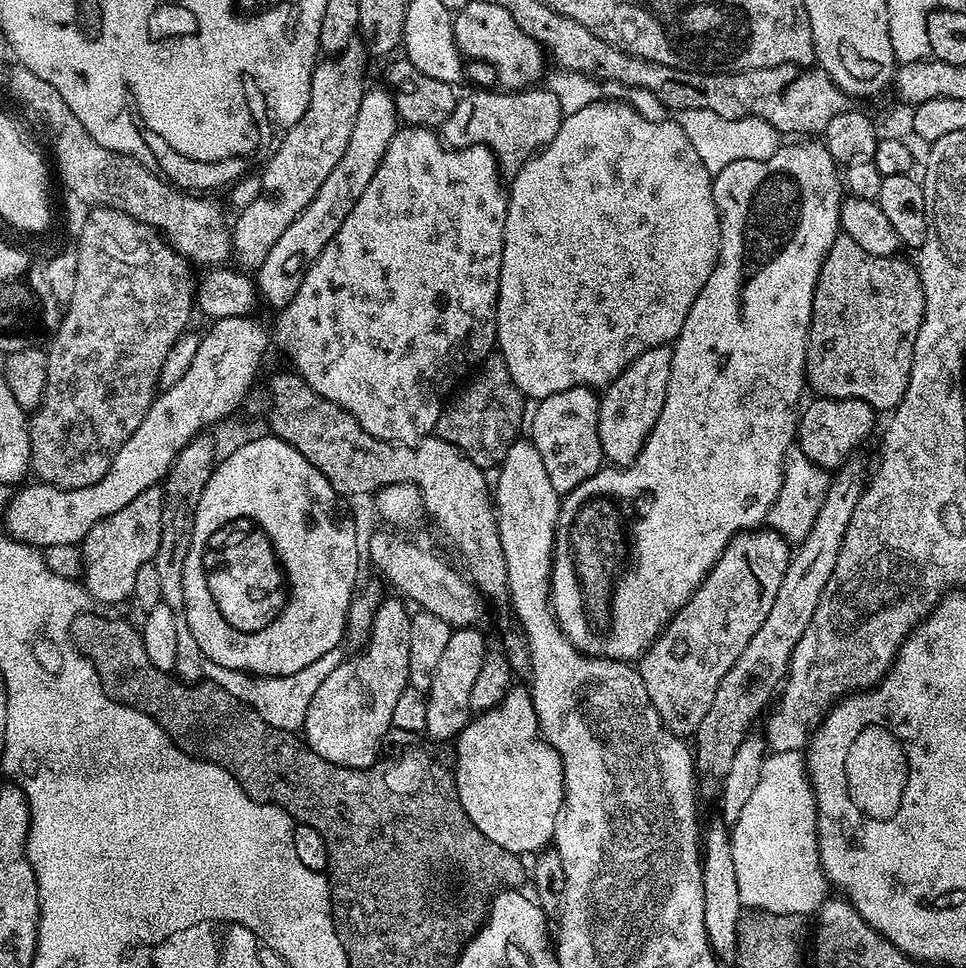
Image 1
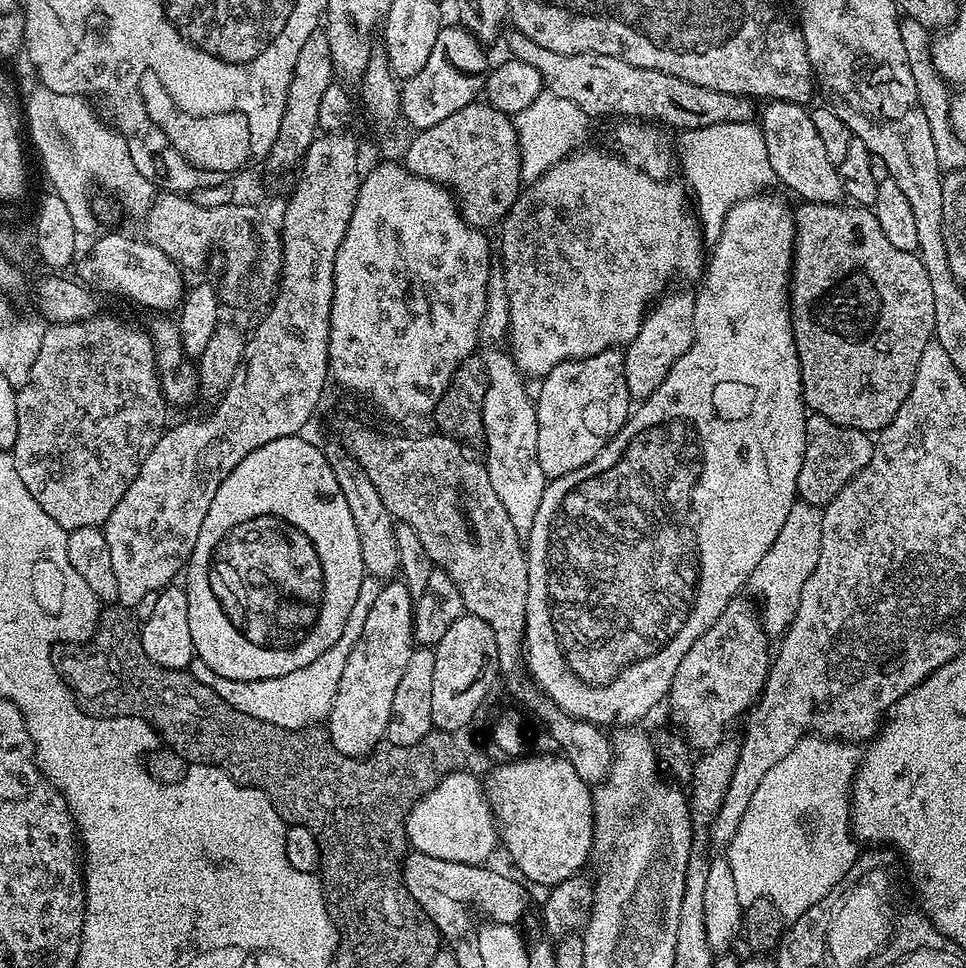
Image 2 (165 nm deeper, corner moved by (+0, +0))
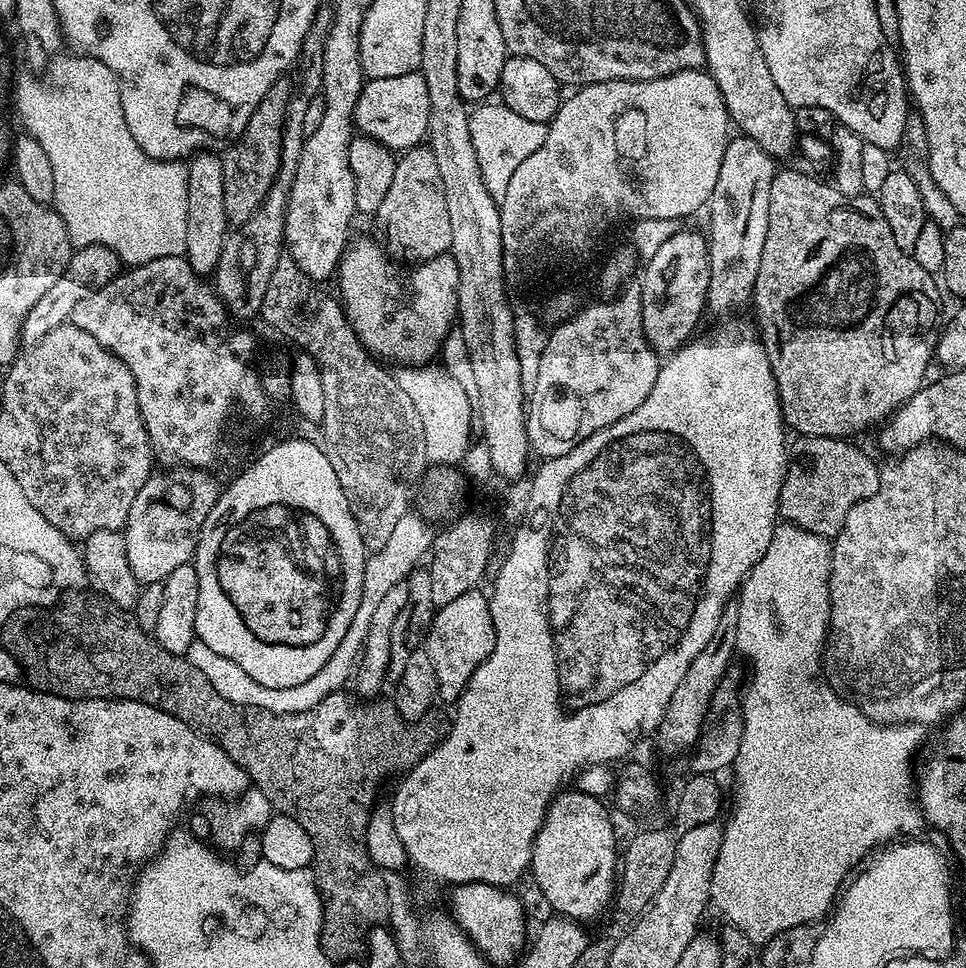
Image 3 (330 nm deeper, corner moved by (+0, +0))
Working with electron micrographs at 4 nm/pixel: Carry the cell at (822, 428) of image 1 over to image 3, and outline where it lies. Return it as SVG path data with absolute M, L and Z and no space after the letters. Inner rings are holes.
M800 436L796 438L796 441L791 441L790 444L790 455L788 457L788 469L784 475L784 481L782 482L782 490L780 491L780 510L779 515L783 517L785 521L789 524L797 524L802 530L810 530L814 534L823 536L825 538L835 538L838 533L842 530L842 526L846 522L846 514L853 508L858 502L862 502L874 494L878 490L880 485L880 470L881 465L879 463L875 464L858 445L852 444L851 439L841 438L839 436Z

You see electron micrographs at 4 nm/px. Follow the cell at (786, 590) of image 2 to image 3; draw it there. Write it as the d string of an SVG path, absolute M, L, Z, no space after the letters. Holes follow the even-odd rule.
M780 522L777 523L774 534L770 538L770 546L766 546L766 554L762 554L760 561L752 567L750 574L738 589L740 604L735 605L738 618L736 646L739 655L744 655L752 663L752 681L749 682L748 689L742 692L744 733L742 746L738 750L734 765L736 801L732 804L732 817L724 824L722 850L714 862L710 900L714 908L716 904L717 910L728 919L729 925L740 928L742 934L746 934L746 938L750 938L758 946L766 945L776 935L792 927L811 924L827 917L838 893L845 887L850 873L869 853L903 837L900 836L903 832L914 831L919 824L922 824L922 813L917 797L914 795L912 751L923 742L925 729L919 724L874 723L870 718L866 718L866 714L862 714L862 710L858 710L841 698L822 675L824 645L828 639L828 575L831 569L832 545L825 537L814 534L810 530L802 530L797 524Z

